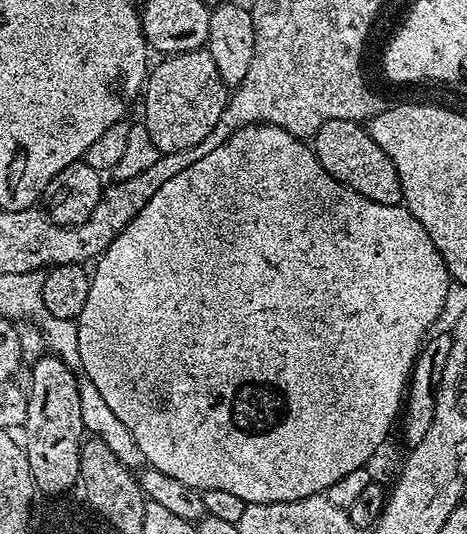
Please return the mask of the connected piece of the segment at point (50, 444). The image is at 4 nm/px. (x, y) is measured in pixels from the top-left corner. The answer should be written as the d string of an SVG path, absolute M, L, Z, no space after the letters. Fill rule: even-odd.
M44 353L40 360L31 364L32 388L30 389L28 419L22 426L22 446L28 452L30 473L36 482L37 492L48 495L60 495L63 491L74 488L80 481L80 448L85 438L82 421L82 401L80 384L73 368L67 367L57 355Z

